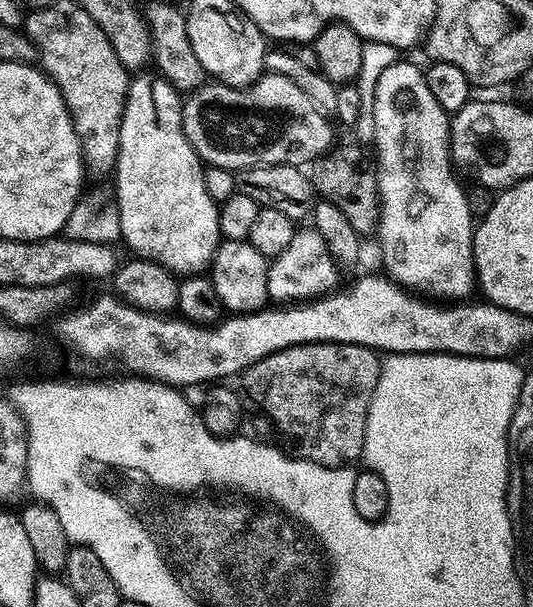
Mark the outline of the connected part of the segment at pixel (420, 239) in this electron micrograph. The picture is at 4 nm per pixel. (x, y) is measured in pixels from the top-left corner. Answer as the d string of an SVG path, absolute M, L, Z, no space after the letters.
M399 60L394 62L384 72L380 72L380 80L376 80L376 92L372 100L373 123L375 125L374 141L372 149L378 157L376 162L376 175L378 185L378 223L376 229L376 239L378 238L378 250L382 253L381 269L385 271L391 282L398 283L407 291L418 296L429 296L434 300L466 300L473 290L476 290L476 275L474 273L474 228L476 218L470 215L470 202L466 199L466 194L462 191L462 186L458 183L458 178L454 175L456 171L455 163L450 156L450 119L451 115L444 108L440 108L436 96L428 92L425 73L421 69L417 70L410 62Z

